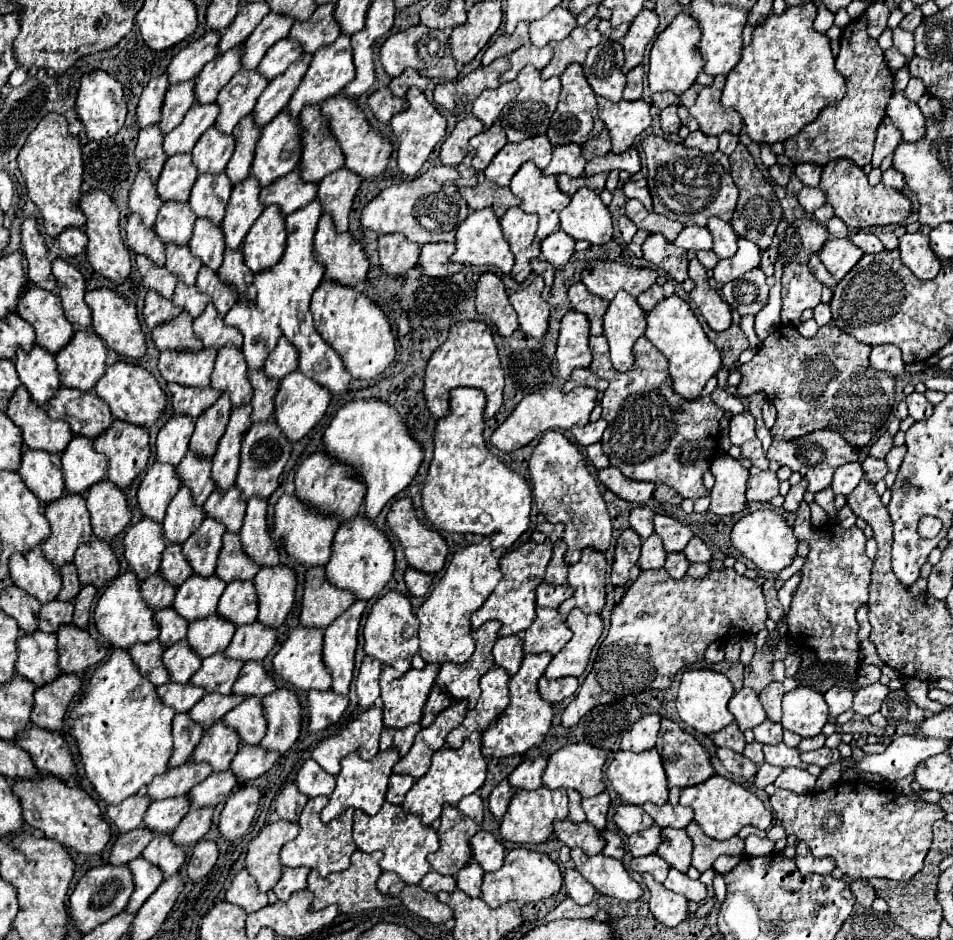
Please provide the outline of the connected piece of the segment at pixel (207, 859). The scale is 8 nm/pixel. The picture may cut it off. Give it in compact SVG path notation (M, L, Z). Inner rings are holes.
M200 840L190 856L188 862L188 878L190 880L200 880L204 878L216 864L218 860L218 846L212 840Z

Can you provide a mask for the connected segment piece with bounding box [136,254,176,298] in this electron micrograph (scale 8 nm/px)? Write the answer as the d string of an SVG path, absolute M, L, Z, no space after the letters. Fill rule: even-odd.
M136 254L136 264L138 270L142 272L144 284L150 290L156 290L158 294L162 294L164 298L170 298L174 294L174 286L176 286L176 276L172 272L168 272L166 266L158 266L152 260L148 260L144 254Z

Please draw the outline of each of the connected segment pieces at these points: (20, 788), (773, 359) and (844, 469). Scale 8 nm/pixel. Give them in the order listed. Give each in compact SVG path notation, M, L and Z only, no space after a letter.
M50 774L42 776L42 780L14 780L16 796L24 808L24 822L40 832L46 838L58 840L60 844L74 848L82 854L100 854L110 840L110 826L100 816L98 804L78 786L68 786L62 780L52 778Z
M832 324L822 326L814 338L800 336L794 326L782 326L762 342L752 362L742 366L738 394L744 396L744 392L764 392L770 398L778 410L778 418L772 428L774 440L788 442L816 430L836 430L848 444L862 448L886 424L894 404L894 376L888 376L888 372L876 372L870 366L870 350L872 346L860 344L856 338Z
M850 462L850 464L840 466L840 468L834 472L831 485L834 494L847 496L858 486L858 482L860 482L862 476L864 476L864 470L862 470L860 462Z

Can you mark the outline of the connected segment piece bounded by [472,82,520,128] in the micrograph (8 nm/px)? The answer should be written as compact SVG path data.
M506 82L502 84L500 88L496 90L484 90L476 102L474 102L474 108L472 108L472 114L484 122L486 128L490 128L494 124L494 120L498 118L498 114L502 112L502 108L512 100L516 98L520 86L518 82Z

